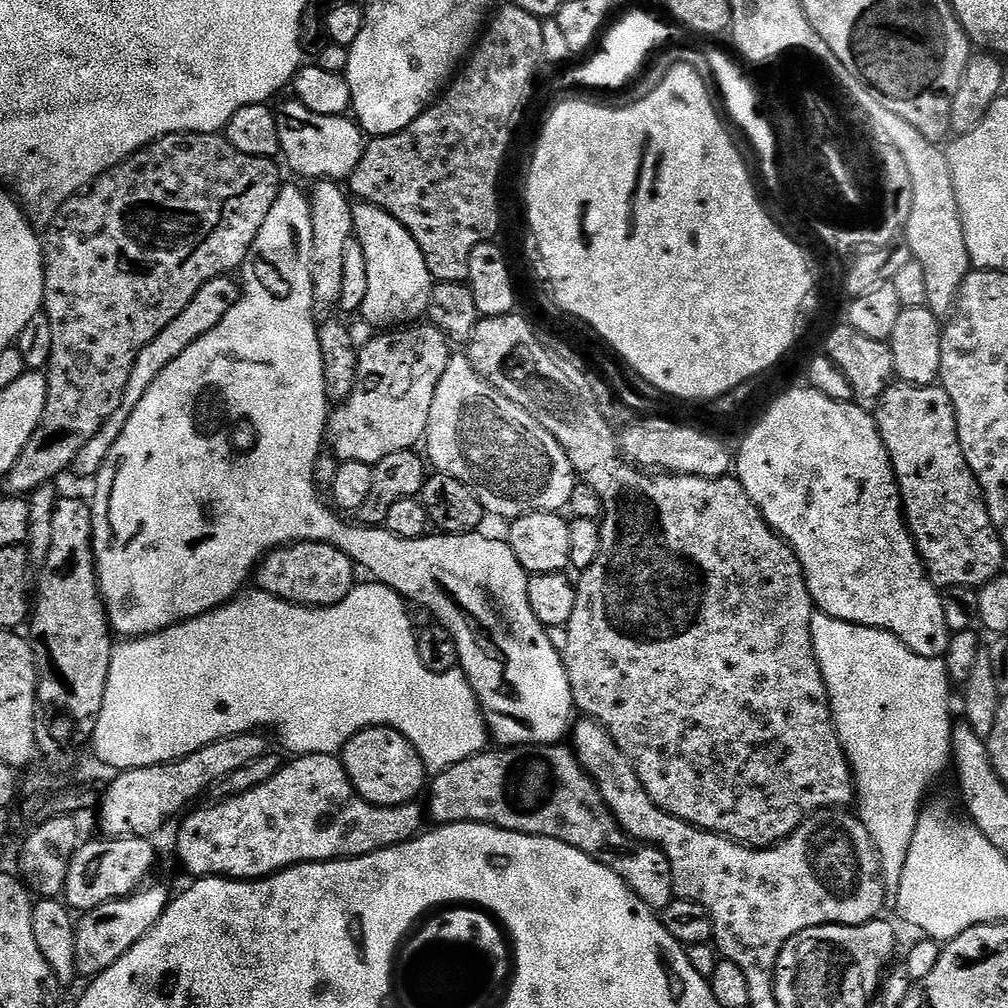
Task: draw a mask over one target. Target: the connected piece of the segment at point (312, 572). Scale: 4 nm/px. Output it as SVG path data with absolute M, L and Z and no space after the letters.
M307 540L304 544L286 544L269 552L254 572L254 584L267 596L299 604L301 608L325 608L334 606L350 594L357 583L357 569L345 552L333 544L319 544Z

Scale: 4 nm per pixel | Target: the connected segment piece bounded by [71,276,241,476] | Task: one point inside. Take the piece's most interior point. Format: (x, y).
(212, 303)

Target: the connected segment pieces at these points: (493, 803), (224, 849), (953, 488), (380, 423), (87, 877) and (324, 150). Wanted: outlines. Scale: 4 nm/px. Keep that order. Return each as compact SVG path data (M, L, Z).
M563 743L534 744L504 746L496 751L500 752L485 750L431 777L430 787L426 792L426 797L428 796L426 812L431 819L432 816L436 819L437 825L489 824L507 832L554 838L558 842L566 842L566 846L574 846L582 850L582 854L594 858L594 862L614 870L614 874L622 877L627 888L654 910L662 910L674 899L672 871L666 854L662 854L662 850L652 844L642 844L626 835L614 818L614 814L606 806L598 786L590 778L590 774L586 774L586 770L578 762L571 747Z
M339 755L334 756L296 756L293 764L281 767L270 782L262 786L254 786L246 794L238 794L221 799L220 804L212 804L209 808L197 807L193 816L183 817L184 825L180 828L180 833L176 836L176 852L180 855L180 860L184 863L186 871L192 878L207 878L210 876L222 876L229 880L262 880L266 876L272 876L275 872L283 872L285 868L294 868L296 864L319 864L325 860L351 860L356 856L365 856L371 852L377 852L380 848L392 848L395 844L403 844L411 841L413 837L421 831L420 828L426 821L426 812L423 807L419 808L419 803L399 804L393 808L380 808L377 804L363 800L356 792L355 786L350 782L348 772L344 769L344 761Z
M903 382L893 383L885 392L880 395L880 399L874 408L876 425L880 431L882 442L888 451L888 457L892 463L892 469L896 475L896 485L900 488L900 503L904 510L904 518L908 525L909 532L912 533L912 541L916 544L916 551L920 553L920 559L924 562L924 568L928 572L929 578L937 588L974 588L981 589L985 584L1001 575L1004 564L1004 552L1006 545L1000 541L1000 536L996 533L996 527L992 525L992 519L988 513L988 503L984 501L984 493L980 490L980 484L974 478L974 474L968 468L966 454L962 454L962 446L958 438L958 422L954 414L954 406L950 402L950 394L942 386L936 384L905 384Z
M430 322L404 326L376 334L368 345L359 349L360 361L356 371L354 390L344 404L335 405L328 417L326 444L337 461L362 462L375 465L398 450L415 449L425 439L427 418L433 403L435 390L446 372L450 359L450 341Z
M109 836L99 839L85 839L68 864L62 900L76 914L92 912L106 902L131 896L149 879L147 876L156 864L156 848L147 836Z
M289 98L281 108L275 109L278 122L278 138L285 165L289 164L300 176L309 176L309 181L347 181L358 166L366 147L365 133L360 131L355 119L347 115L323 116L306 110L302 102Z

